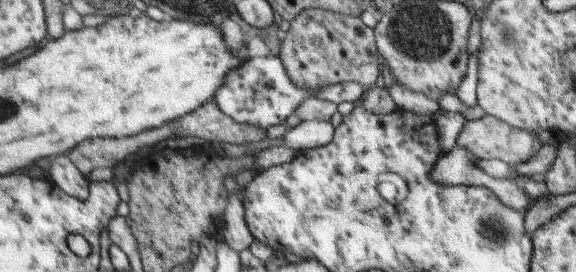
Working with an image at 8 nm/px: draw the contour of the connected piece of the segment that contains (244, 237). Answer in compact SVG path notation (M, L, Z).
M230 192L228 195L228 205L223 211L224 243L233 249L240 252L246 249L255 240L247 223L245 222L245 209L243 200L238 194Z

